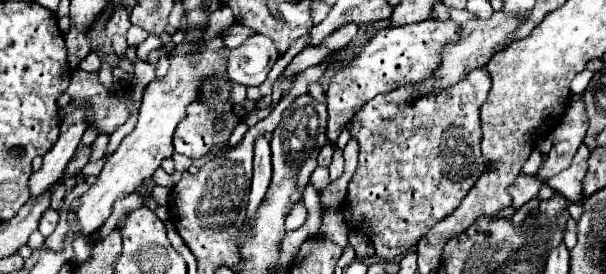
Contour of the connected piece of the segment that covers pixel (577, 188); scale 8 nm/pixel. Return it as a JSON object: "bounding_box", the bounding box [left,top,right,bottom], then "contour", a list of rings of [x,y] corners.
{"bounding_box":[547,145,589,201],"contour":[[[581,145],[577,155],[573,157],[571,167],[559,173],[557,177],[551,177],[547,185],[551,185],[561,195],[565,195],[569,201],[581,201],[583,199],[583,177],[587,173],[587,159],[589,159],[589,149]]]}

